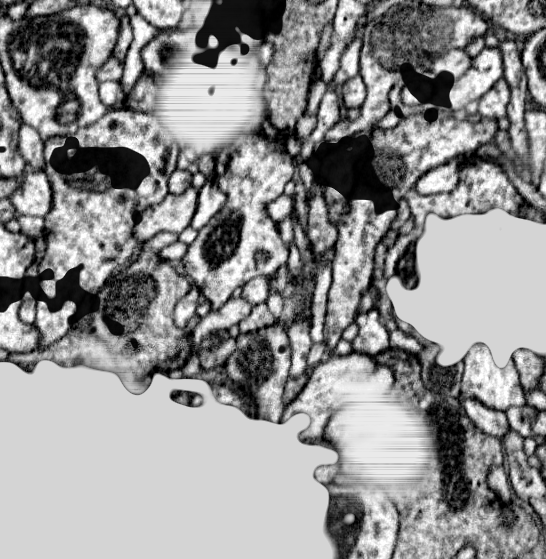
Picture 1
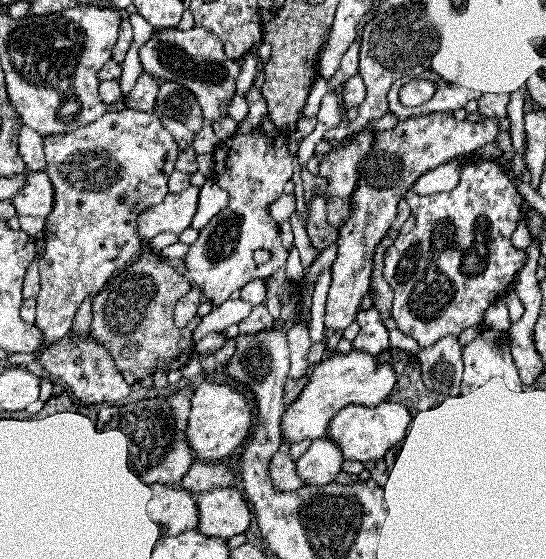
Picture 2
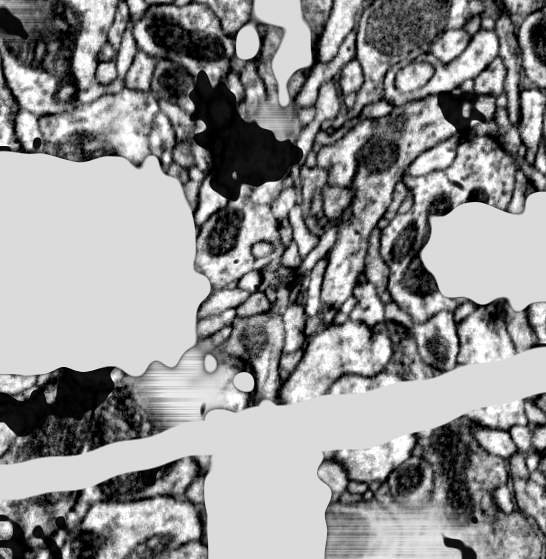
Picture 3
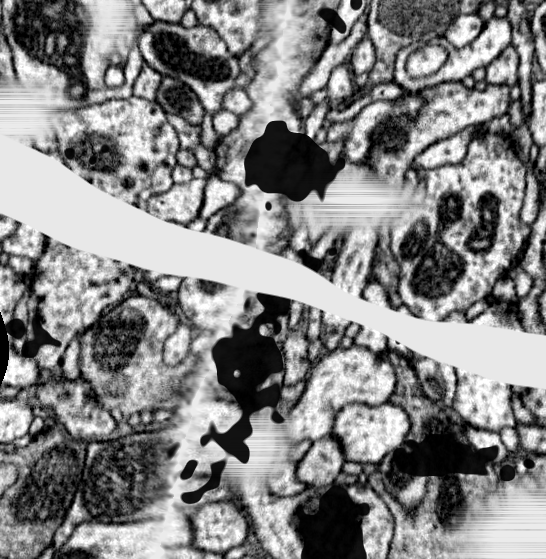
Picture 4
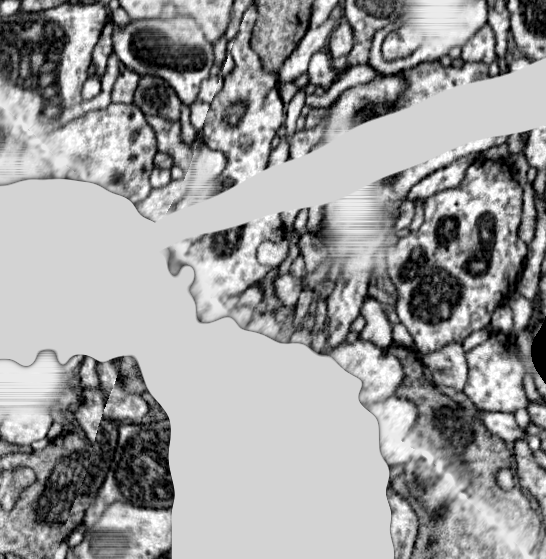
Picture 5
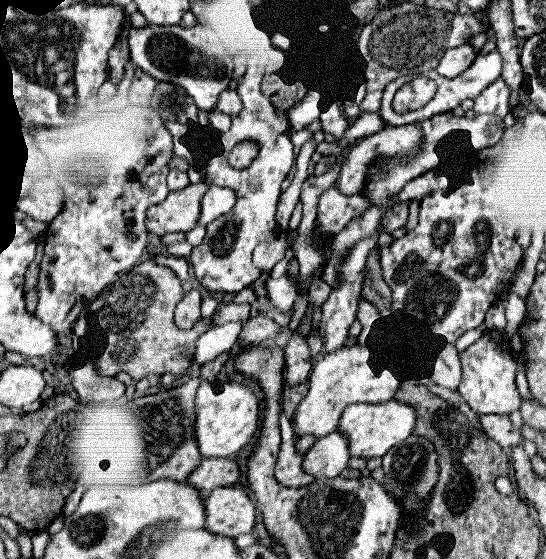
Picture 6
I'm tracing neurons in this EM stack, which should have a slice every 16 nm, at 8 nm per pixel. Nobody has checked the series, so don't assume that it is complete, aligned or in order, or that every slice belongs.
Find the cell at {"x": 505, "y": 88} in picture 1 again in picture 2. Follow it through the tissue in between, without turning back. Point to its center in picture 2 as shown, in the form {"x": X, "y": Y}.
{"x": 494, "y": 104}

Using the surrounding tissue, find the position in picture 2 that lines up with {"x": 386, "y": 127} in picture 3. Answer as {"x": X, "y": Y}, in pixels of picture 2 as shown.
{"x": 389, "y": 142}

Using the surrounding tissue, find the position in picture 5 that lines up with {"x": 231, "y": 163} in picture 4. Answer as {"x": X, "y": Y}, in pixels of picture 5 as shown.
{"x": 218, "y": 130}

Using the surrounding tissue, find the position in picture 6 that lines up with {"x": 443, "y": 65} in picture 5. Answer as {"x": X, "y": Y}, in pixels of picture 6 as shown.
{"x": 456, "y": 117}

